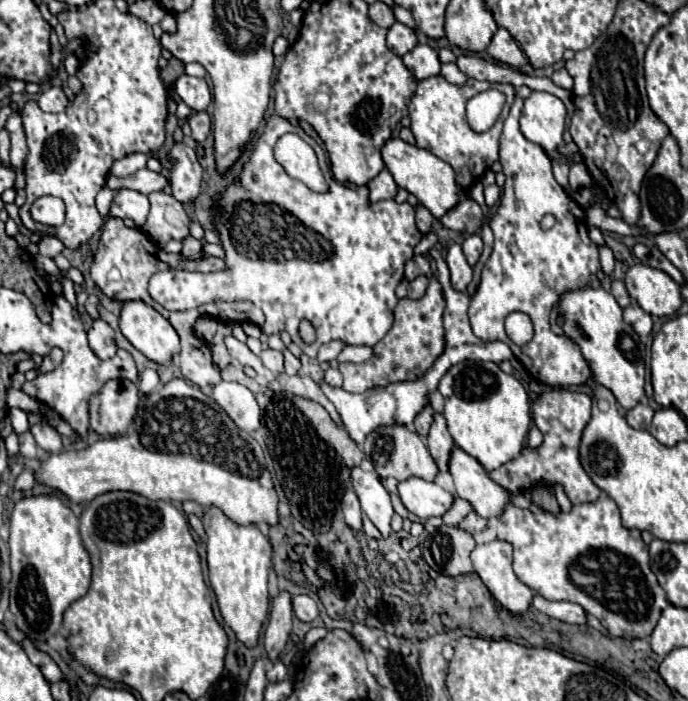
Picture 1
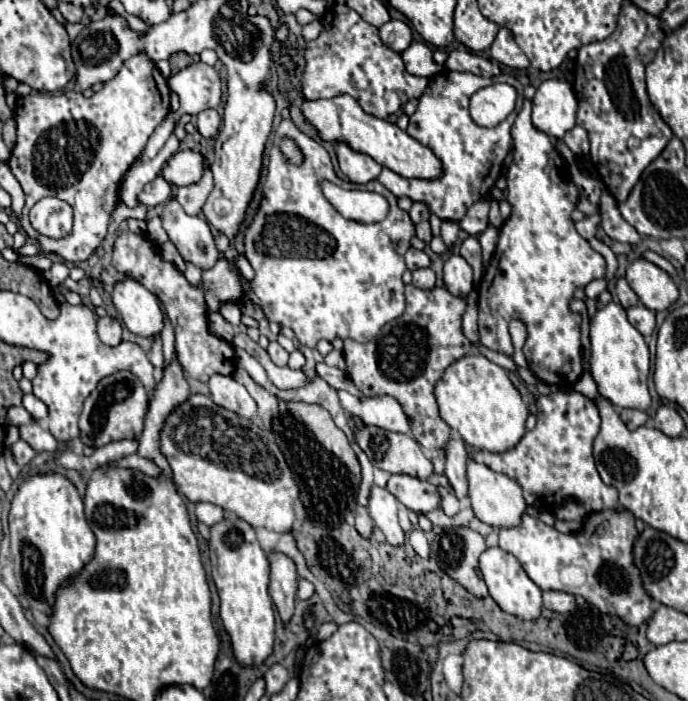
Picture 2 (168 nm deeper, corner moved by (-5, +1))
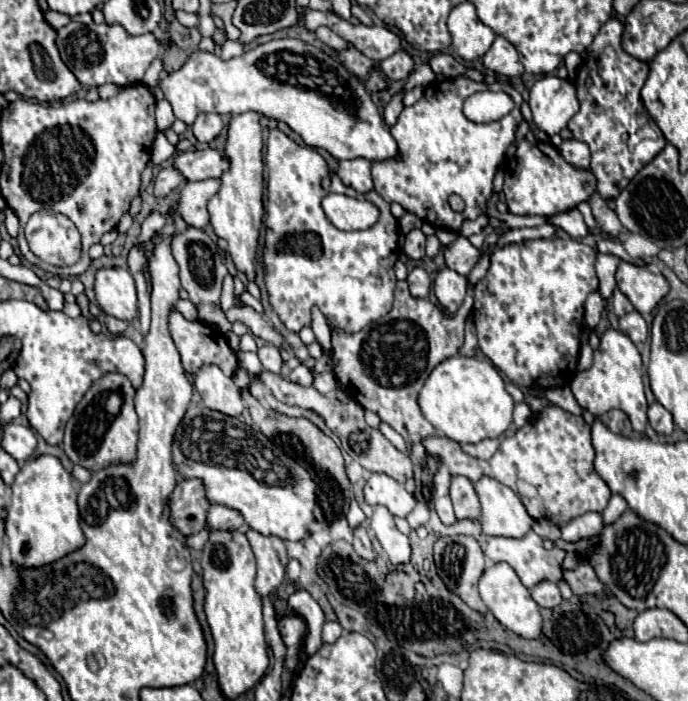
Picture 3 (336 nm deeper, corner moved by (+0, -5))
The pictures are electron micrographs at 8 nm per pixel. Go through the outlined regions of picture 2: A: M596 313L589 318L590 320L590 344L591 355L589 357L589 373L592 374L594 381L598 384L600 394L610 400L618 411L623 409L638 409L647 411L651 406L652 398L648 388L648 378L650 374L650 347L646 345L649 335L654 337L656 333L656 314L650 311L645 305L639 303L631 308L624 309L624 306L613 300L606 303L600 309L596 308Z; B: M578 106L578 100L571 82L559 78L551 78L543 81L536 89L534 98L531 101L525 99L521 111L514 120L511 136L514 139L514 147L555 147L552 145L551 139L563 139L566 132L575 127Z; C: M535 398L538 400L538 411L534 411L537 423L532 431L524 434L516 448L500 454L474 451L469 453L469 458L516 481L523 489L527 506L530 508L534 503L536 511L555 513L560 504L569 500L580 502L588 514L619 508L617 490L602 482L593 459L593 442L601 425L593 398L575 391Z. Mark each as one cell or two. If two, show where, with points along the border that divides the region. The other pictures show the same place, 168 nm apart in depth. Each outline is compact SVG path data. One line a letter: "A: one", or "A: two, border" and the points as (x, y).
A: two, border (627, 310), (627, 318), (647, 339)
B: two, border (531, 101), (530, 120), (550, 139)
C: one

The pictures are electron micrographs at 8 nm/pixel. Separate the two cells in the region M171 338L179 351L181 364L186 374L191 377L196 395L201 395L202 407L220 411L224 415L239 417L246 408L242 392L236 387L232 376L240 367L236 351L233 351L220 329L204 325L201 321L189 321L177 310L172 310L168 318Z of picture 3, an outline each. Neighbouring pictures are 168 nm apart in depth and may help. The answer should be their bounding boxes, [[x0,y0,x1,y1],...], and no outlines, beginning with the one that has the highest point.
[[168,310,240,377],[191,365,246,417]]

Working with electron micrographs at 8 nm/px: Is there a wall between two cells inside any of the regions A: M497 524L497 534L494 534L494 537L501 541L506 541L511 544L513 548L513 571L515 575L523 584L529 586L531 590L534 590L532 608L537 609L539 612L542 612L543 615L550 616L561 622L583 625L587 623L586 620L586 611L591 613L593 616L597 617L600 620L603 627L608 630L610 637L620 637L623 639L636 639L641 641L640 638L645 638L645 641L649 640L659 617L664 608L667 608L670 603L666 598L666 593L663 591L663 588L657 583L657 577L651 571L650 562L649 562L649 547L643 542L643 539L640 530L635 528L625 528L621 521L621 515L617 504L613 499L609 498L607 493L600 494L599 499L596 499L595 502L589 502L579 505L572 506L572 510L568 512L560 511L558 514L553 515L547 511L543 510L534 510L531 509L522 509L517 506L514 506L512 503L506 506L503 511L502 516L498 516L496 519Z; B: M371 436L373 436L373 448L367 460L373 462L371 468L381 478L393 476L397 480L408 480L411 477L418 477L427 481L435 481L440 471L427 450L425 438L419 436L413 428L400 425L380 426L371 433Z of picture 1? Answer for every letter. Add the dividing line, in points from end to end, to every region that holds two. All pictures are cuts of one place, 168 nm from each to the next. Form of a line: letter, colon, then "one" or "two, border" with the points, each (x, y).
A: two, border (534, 593), (538, 593), (551, 600), (563, 599), (574, 601), (585, 611)
B: one

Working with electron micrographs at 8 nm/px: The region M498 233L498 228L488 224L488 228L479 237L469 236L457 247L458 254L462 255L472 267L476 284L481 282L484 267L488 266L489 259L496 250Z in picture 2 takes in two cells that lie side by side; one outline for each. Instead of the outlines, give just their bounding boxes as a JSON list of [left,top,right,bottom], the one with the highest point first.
[[479,224,499,266],[457,236,484,283]]

